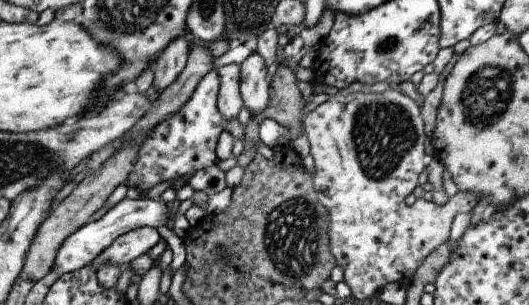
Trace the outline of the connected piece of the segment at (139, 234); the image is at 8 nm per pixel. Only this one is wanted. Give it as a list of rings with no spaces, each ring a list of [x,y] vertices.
[[[142,226],[119,235],[112,243],[99,253],[90,265],[95,269],[101,263],[108,262],[124,267],[134,258],[150,251],[161,237],[152,226]]]

